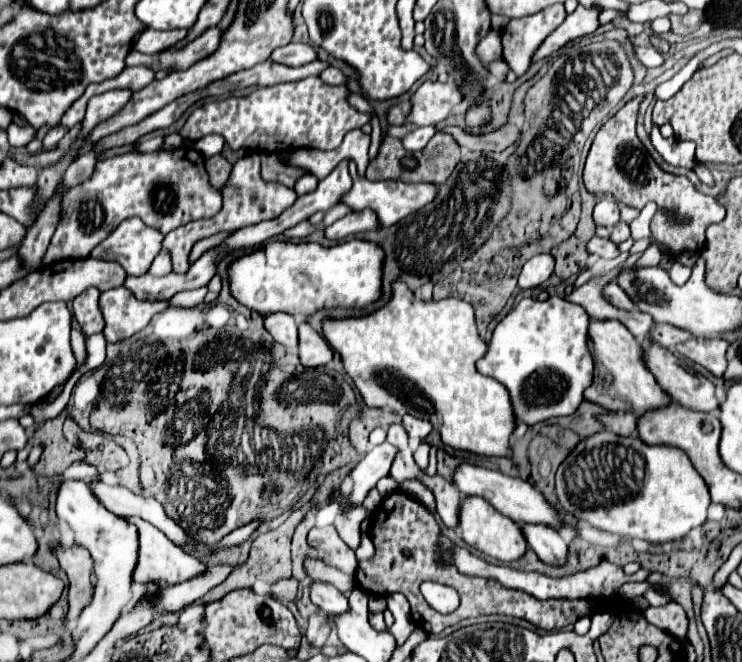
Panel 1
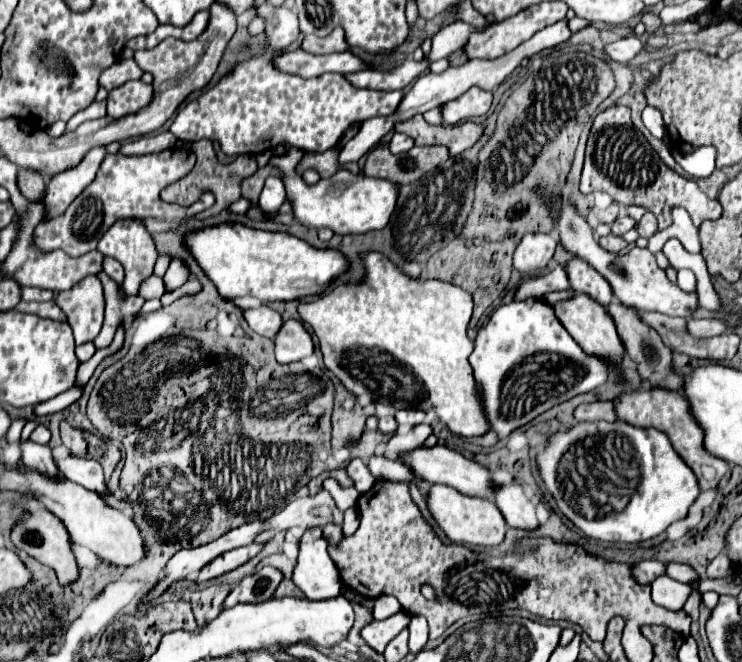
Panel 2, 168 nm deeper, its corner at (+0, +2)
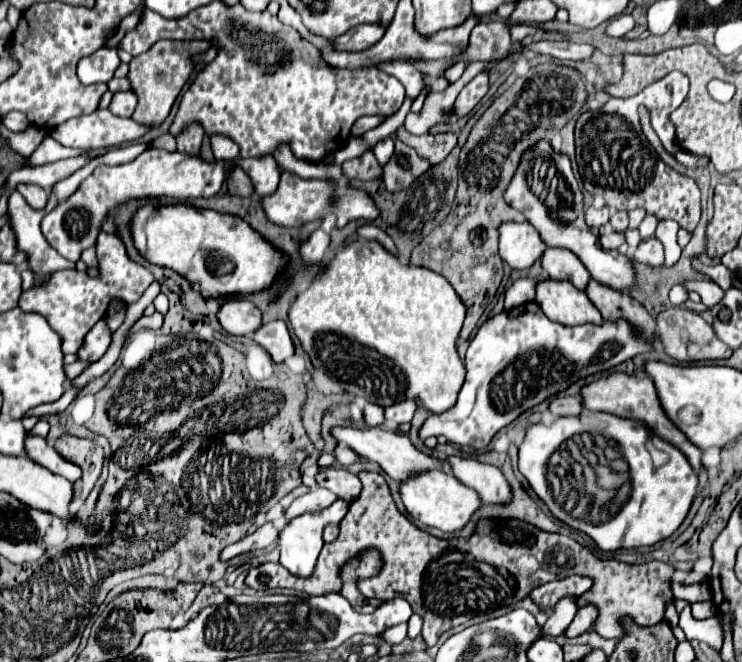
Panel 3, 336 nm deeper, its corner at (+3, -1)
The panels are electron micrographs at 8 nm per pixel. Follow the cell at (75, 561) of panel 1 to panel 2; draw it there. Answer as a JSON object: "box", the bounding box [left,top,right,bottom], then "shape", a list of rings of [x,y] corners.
{"box":[10,510,78,586],"shape":[[[30,510],[26,512],[12,528],[10,532],[10,540],[18,550],[24,550],[28,556],[36,558],[40,564],[46,564],[50,568],[56,570],[60,586],[68,586],[70,582],[74,582],[78,578],[78,564],[76,558],[70,550],[70,536],[62,524],[60,518],[56,518],[52,512],[48,510]]]}

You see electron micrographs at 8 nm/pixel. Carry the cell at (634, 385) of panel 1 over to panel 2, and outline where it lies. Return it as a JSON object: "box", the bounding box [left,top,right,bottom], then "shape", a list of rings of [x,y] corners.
{"box":[554,294,624,376],"shape":[[[576,294],[568,300],[556,302],[554,312],[556,312],[558,320],[564,324],[564,328],[570,332],[570,336],[584,348],[584,352],[608,358],[612,362],[614,376],[620,374],[620,362],[624,358],[624,346],[620,342],[620,336],[616,332],[616,324],[612,320],[612,316],[606,312],[606,308],[602,304],[596,304],[596,300],[592,300],[590,296]]]}

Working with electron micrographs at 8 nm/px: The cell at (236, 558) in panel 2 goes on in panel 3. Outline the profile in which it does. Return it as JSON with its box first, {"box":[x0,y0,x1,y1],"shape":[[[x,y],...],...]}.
{"box":[219,523,279,561],"shape":[[[265,523],[263,527],[259,527],[255,533],[251,533],[249,537],[245,537],[243,541],[237,541],[233,545],[227,545],[219,559],[221,561],[229,561],[237,555],[243,555],[243,553],[249,553],[249,551],[263,551],[267,549],[269,545],[273,545],[279,537],[279,529],[273,525],[273,523]]]}

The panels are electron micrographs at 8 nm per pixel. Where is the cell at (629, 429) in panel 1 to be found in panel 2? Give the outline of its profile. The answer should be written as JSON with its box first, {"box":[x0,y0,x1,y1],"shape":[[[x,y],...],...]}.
{"box":[574,400,616,422],"shape":[[[598,400],[592,404],[580,404],[574,410],[574,420],[578,420],[578,422],[596,422],[596,420],[612,422],[612,420],[616,420],[616,414],[614,414],[612,402]]]}

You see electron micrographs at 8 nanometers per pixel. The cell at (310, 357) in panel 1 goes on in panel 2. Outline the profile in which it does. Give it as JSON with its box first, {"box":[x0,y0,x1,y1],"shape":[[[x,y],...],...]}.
{"box":[274,320,314,364],"shape":[[[284,320],[280,332],[274,336],[274,352],[280,364],[302,360],[314,352],[312,338],[300,320]]]}

